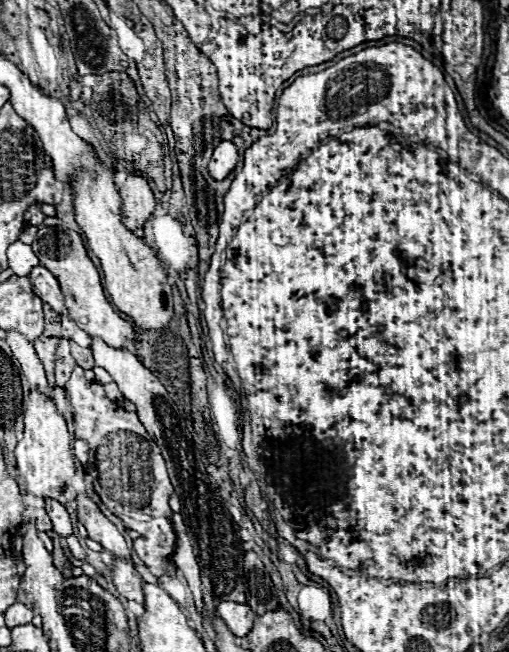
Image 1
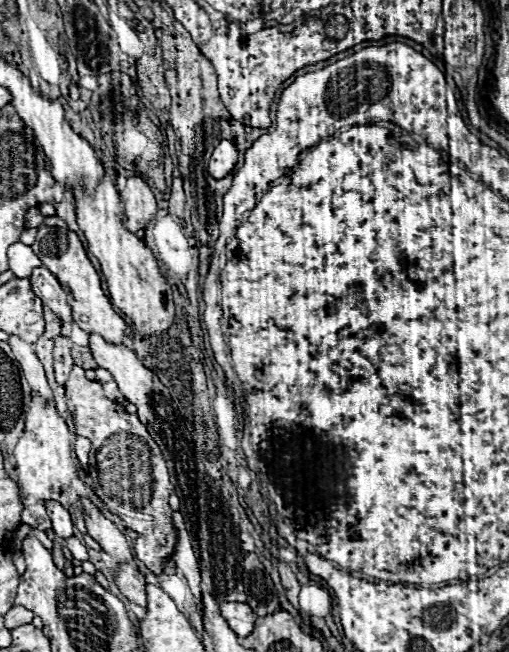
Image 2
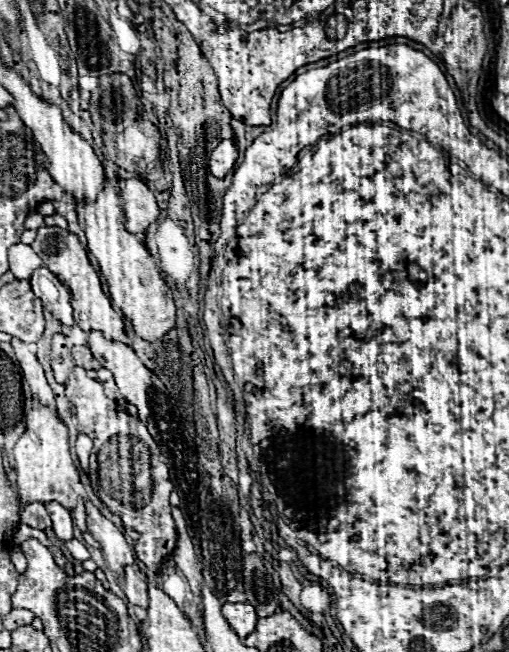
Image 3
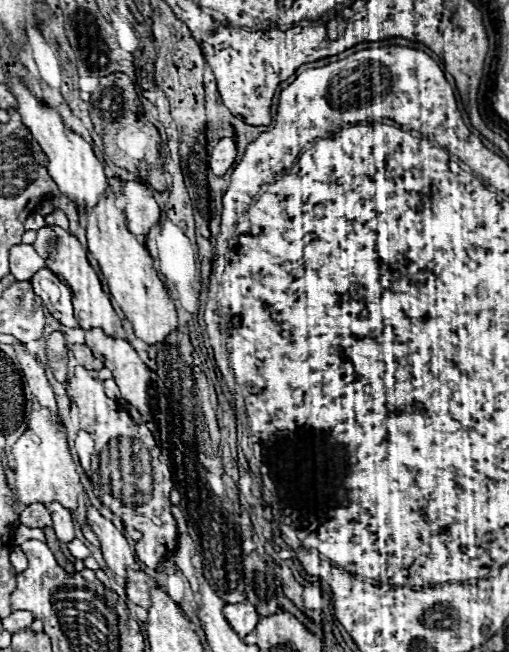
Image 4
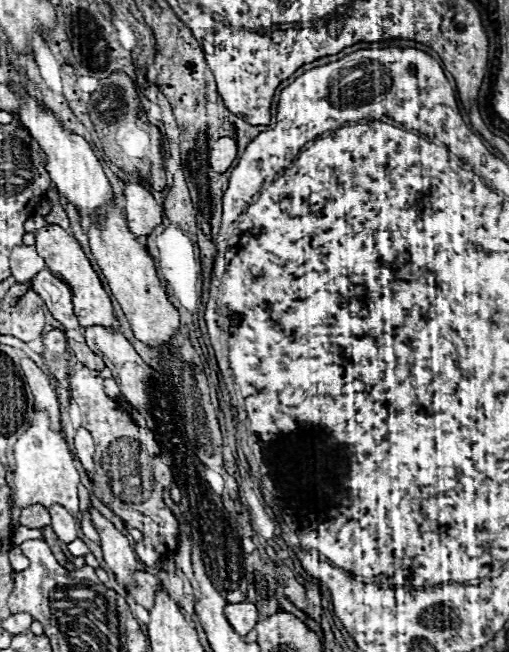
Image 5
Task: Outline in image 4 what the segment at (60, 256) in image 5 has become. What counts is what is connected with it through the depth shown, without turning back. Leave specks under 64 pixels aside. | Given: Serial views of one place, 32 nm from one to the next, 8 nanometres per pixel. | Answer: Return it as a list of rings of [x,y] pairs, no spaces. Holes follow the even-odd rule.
[[[44,226],[38,230],[36,242],[32,246],[46,260],[46,268],[50,268],[66,286],[70,286],[74,316],[76,316],[80,328],[84,328],[84,330],[86,328],[102,328],[108,336],[124,334],[122,322],[120,322],[118,314],[114,312],[108,296],[104,294],[98,274],[90,266],[90,262],[86,258],[86,250],[82,248],[82,244],[78,242],[78,238],[74,234],[70,234],[68,230],[64,230],[60,226]]]

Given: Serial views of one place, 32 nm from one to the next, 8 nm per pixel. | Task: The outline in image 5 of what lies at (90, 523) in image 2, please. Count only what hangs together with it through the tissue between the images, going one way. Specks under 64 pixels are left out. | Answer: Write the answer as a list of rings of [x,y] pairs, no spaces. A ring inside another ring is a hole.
[[[90,508],[90,520],[100,536],[102,552],[104,552],[104,562],[106,566],[116,574],[116,580],[124,584],[126,588],[134,584],[130,574],[138,568],[136,554],[132,552],[130,542],[126,540],[124,534],[120,534],[110,520],[106,520],[98,510]]]

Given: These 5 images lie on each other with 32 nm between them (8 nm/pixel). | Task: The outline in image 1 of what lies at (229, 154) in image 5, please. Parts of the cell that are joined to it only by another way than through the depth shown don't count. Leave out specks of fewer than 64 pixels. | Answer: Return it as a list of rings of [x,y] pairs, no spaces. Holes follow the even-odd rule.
[[[220,142],[208,164],[208,172],[214,180],[224,180],[238,162],[238,150],[232,142]]]

